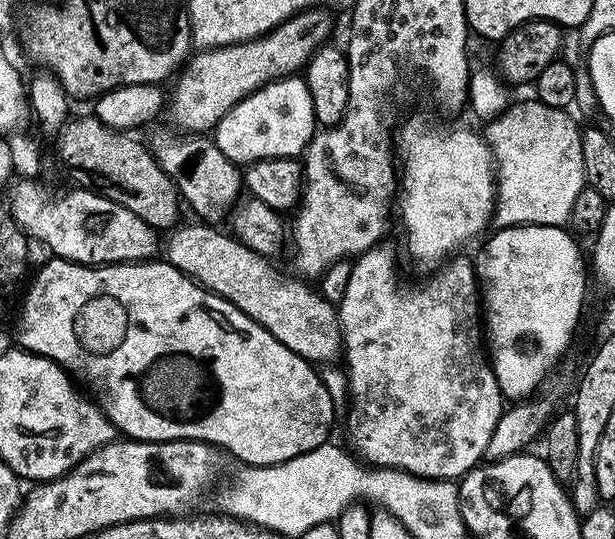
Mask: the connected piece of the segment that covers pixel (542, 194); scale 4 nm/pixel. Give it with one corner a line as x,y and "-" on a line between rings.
539,99
513,103
487,123
484,138
492,151
497,176
493,225
506,227
564,226
579,194
585,189
581,129
565,110
550,108

